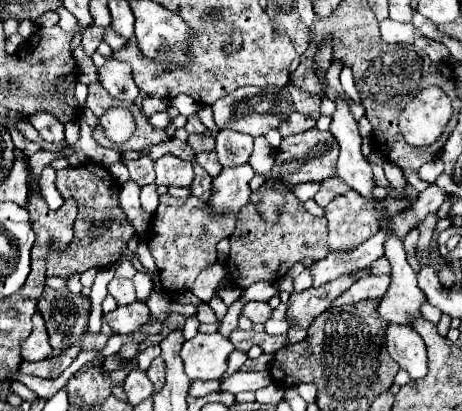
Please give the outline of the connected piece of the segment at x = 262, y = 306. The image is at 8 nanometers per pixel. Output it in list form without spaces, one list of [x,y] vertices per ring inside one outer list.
[[[247,302],[243,308],[243,316],[247,316],[251,322],[259,322],[265,324],[271,316],[273,308],[269,306],[269,302]]]

